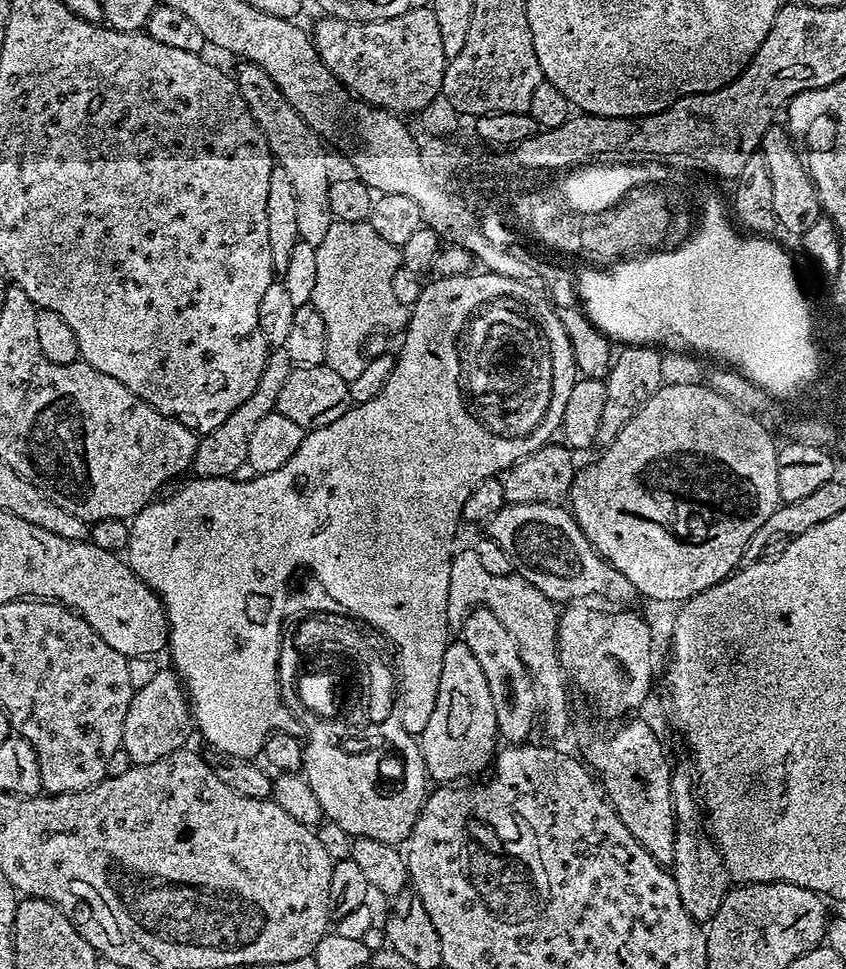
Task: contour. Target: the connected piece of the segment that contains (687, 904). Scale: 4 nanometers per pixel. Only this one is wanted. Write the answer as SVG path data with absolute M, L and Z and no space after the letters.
M677 827L676 836L672 839L670 871L678 886L678 898L682 898L686 914L690 914L694 921L707 922L712 919L722 898L727 894L730 877L724 869L724 859L720 856L719 847L713 843L707 831L699 832L698 828Z

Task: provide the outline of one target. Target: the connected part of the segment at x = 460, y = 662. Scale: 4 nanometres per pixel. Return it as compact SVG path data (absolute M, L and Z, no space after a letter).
M462 642L449 643L442 658L442 674L438 682L436 705L418 737L424 770L436 782L460 782L463 776L483 773L491 765L498 748L496 711L486 686L486 674L478 666L478 658Z

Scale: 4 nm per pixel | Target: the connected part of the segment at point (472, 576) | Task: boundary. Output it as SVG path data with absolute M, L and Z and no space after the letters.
M468 548L465 552L457 551L452 558L450 566L450 586L448 587L448 607L460 611L460 614L483 606L488 608L514 638L514 642L520 651L522 662L528 668L528 675L532 677L536 685L537 695L542 703L542 724L546 726L549 736L558 742L566 732L568 716L566 712L566 700L569 681L559 660L559 650L556 649L556 625L558 608L551 600L547 600L534 586L527 584L521 576L509 574L509 576L495 576L484 569L480 556L474 549Z

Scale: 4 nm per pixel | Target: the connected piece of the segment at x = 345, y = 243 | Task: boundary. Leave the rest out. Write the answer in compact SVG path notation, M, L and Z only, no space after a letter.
M336 220L329 226L326 236L316 249L316 277L312 291L311 305L316 308L325 323L325 354L323 363L334 370L343 380L352 381L362 374L366 356L360 353L360 347L367 342L368 336L379 328L388 328L396 320L402 308L392 296L392 276L401 263L401 249L386 242L367 222L351 224L345 220Z

